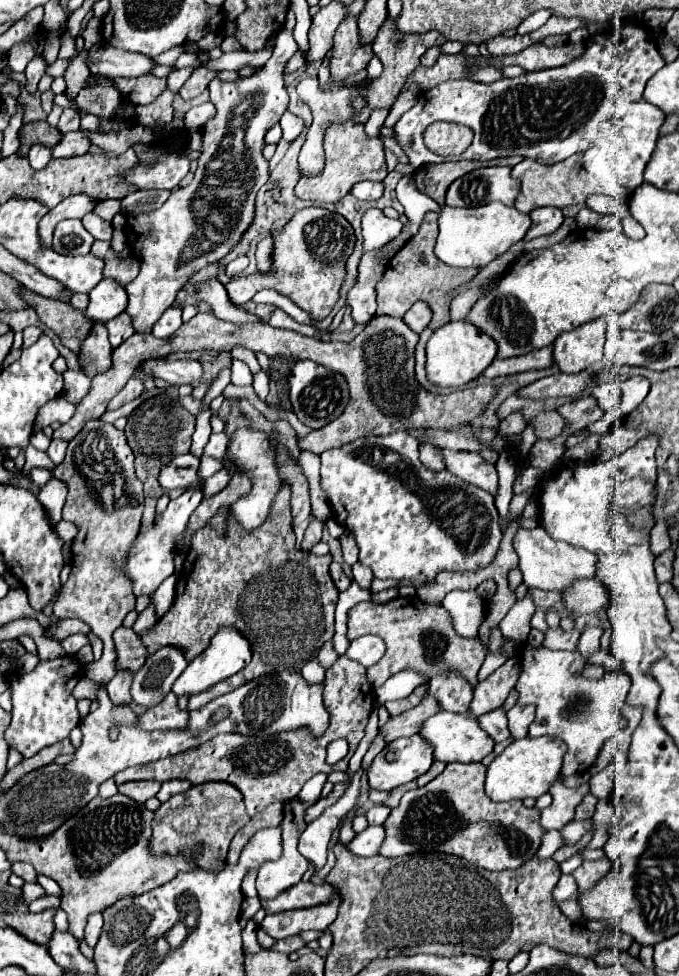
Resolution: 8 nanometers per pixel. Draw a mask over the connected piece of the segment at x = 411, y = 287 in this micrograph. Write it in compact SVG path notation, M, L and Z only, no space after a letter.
M427 212L424 216L424 222L420 226L420 232L386 264L386 272L382 276L382 280L376 284L376 302L378 302L378 310L376 316L398 316L402 318L406 314L406 310L422 300L430 306L432 310L432 322L430 328L438 330L440 326L444 326L446 322L450 322L450 296L456 288L464 286L466 282L470 282L480 268L452 268L442 264L436 256L434 256L434 244L436 244L436 236L438 236L438 212Z

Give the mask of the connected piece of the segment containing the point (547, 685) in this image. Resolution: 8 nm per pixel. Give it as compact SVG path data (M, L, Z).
M528 642L522 644L516 652L520 654L520 676L516 690L518 704L536 706L536 720L530 724L530 736L558 736L568 744L562 776L576 774L578 768L588 770L604 742L628 724L622 716L622 706L626 690L630 688L630 676L618 668L614 672L606 672L600 680L584 678L582 670L586 664L578 652L560 652L544 646L530 646Z

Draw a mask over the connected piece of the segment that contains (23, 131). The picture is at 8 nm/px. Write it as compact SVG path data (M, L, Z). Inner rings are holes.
M46 120L30 122L30 124L24 124L20 128L20 150L18 150L18 154L28 156L28 150L34 144L54 148L60 140L62 140L62 132L58 128L54 128L54 126L50 126Z

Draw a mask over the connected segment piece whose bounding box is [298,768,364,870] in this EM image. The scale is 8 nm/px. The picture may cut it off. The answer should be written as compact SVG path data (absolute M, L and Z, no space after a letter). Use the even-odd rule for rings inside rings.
M362 768L354 774L350 788L344 792L342 798L338 798L338 802L334 802L330 808L326 808L322 812L322 816L318 816L314 822L310 822L306 826L306 830L300 836L300 844L298 850L304 858L312 860L316 864L316 870L322 868L326 864L326 852L328 852L328 842L334 834L334 830L338 828L340 820L344 814L348 814L360 796L360 776L362 776Z

